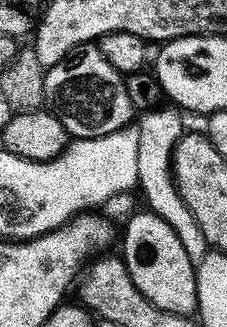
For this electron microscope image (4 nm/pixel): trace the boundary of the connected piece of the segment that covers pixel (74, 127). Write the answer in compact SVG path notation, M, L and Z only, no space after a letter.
M96 42L84 43L46 70L44 106L63 121L63 129L73 139L98 139L130 126L134 118L135 110L127 95L125 78L107 57L103 57Z

